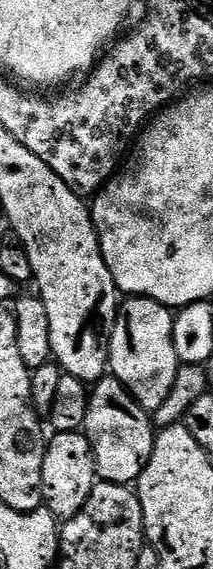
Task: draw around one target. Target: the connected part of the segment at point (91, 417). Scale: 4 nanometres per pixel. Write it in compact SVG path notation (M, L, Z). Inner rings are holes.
M105 377L93 384L84 434L94 450L98 479L104 483L137 484L152 457L156 428L151 416L119 379Z

